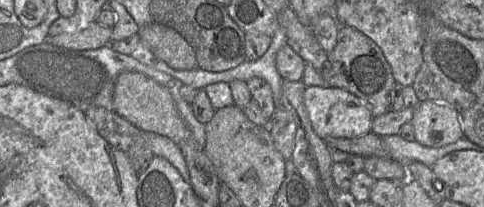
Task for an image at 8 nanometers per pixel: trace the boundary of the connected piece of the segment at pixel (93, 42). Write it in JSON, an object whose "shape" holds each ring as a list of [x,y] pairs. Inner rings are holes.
{"shape":[[[97,22],[76,33],[62,33],[56,36],[47,36],[46,42],[75,51],[98,49],[109,45],[112,27],[103,26]]]}

